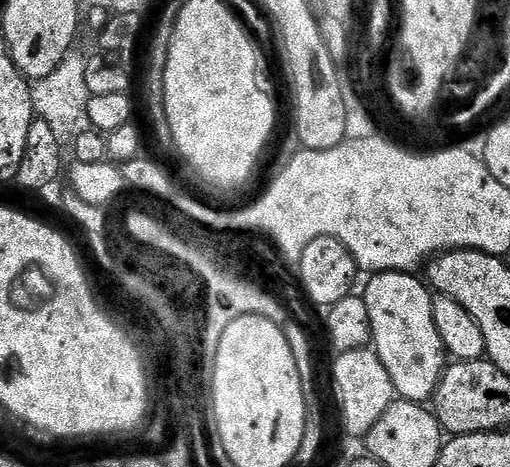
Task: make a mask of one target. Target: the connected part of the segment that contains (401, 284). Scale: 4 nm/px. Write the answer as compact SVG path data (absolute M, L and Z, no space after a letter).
M378 273L369 276L368 286L362 290L366 303L366 311L370 311L370 327L372 328L371 348L376 350L378 359L382 359L382 367L390 374L390 383L394 383L397 398L417 403L431 402L432 396L446 368L444 344L438 335L438 327L434 327L434 311L432 310L433 294L429 286L419 276L411 273Z

